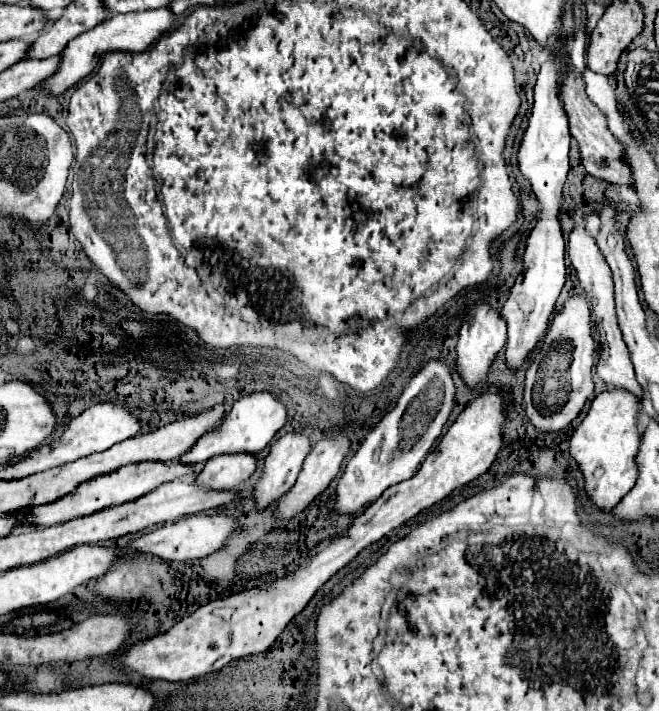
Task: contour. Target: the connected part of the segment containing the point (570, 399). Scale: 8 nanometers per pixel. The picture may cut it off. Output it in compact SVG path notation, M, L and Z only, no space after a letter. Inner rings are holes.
M571 296L563 312L555 314L545 338L541 340L539 352L533 356L525 372L525 412L529 422L539 434L553 434L567 428L581 412L589 396L593 394L593 354L595 340L591 334L591 314L585 296Z

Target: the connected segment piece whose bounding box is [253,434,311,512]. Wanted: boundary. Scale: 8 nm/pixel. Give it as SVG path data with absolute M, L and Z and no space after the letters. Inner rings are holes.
M285 434L271 446L263 464L263 476L253 486L257 512L263 512L287 494L287 490L295 484L309 450L311 442L303 434Z

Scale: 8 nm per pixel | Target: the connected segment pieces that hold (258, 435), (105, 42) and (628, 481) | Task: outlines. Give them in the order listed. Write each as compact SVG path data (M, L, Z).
M261 392L261 394L245 396L239 402L235 402L229 412L225 412L219 426L215 426L207 434L203 434L199 438L199 442L195 442L189 448L189 452L181 454L179 462L181 464L203 464L209 458L219 456L219 454L239 454L239 452L257 454L271 442L275 432L285 424L285 418L287 418L285 406L273 394Z
M161 8L161 10L145 10L141 14L115 14L111 18L107 18L105 22L97 24L95 28L87 30L85 34L79 34L77 38L73 38L73 42L69 42L65 46L65 50L61 52L61 62L59 68L53 76L49 76L47 80L41 82L41 88L51 94L51 96L59 96L63 92L67 92L69 88L73 88L79 80L83 80L85 76L89 76L99 60L99 56L107 54L107 52L143 52L151 46L151 42L155 42L165 30L169 30L175 22L175 16L169 12L169 8Z
M605 390L595 396L581 426L571 434L569 456L583 472L585 492L591 504L601 512L609 512L613 506L617 506L637 480L637 466L633 462L641 440L635 424L637 418L639 402L633 398L633 394L625 390Z

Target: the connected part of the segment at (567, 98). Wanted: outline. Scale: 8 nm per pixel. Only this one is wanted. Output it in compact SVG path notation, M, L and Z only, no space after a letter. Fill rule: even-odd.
M571 64L567 70L567 76L563 80L561 86L561 100L565 104L565 112L569 116L569 128L571 128L571 136L579 142L581 148L581 158L583 158L583 166L585 170L599 178L605 180L609 184L617 184L617 186L629 186L633 188L633 174L631 168L625 164L625 150L621 146L621 142L611 134L611 130L607 128L607 118L597 110L597 106L587 98L585 94L585 82L583 78L573 76Z

